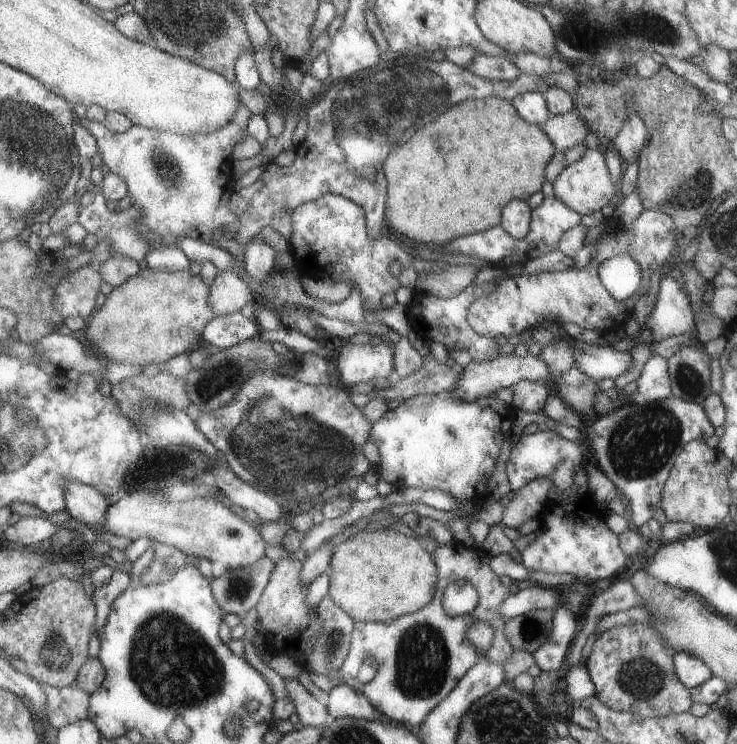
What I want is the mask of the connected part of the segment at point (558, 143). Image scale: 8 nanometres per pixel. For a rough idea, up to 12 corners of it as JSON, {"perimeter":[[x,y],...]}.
{"perimeter":[[573,109],[541,124],[555,152],[581,144],[588,133]]}

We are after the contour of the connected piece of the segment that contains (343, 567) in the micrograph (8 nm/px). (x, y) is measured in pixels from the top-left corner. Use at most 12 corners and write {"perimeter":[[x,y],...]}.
{"perimeter":[[356,530],[333,550],[329,596],[353,622],[433,598],[415,537]]}

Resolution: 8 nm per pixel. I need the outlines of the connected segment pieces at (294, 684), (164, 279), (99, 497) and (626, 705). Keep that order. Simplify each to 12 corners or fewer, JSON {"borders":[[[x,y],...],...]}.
{"borders":[[[284,680],[299,722],[319,728],[331,720],[326,699],[298,680]],[[145,267],[108,294],[87,339],[112,361],[202,344],[211,286]],[[67,484],[67,513],[89,528],[103,526],[109,502],[97,488]],[[645,623],[599,633],[595,698],[639,717],[691,706],[673,648]]]}

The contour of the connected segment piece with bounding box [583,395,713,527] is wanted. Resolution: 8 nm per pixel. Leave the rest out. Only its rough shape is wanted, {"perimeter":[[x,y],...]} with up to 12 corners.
{"perimeter":[[670,395],[599,415],[589,436],[638,527],[683,446],[713,435]]}

